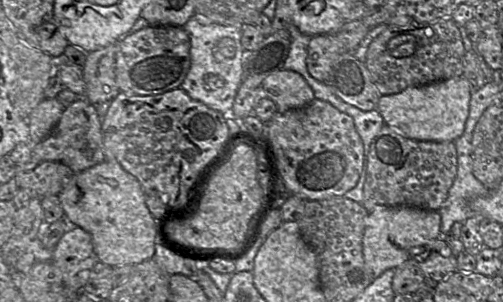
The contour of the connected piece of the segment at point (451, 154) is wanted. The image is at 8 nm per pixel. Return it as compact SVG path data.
M384 124L370 144L362 205L370 213L377 205L408 206L439 211L457 174L457 151L453 141L418 141L404 137Z

